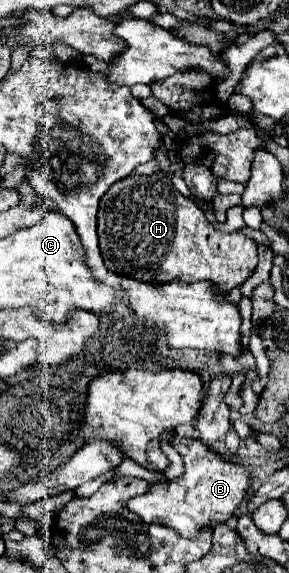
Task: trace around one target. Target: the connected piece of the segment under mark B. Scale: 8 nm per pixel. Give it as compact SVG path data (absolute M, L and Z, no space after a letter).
M173 437L171 445L183 457L185 473L175 481L149 483L149 491L141 497L129 499L127 507L145 523L161 523L173 527L183 537L197 537L203 527L209 527L213 523L225 523L235 515L241 501L247 497L251 477L243 465L223 461L217 453L207 449L197 439Z

